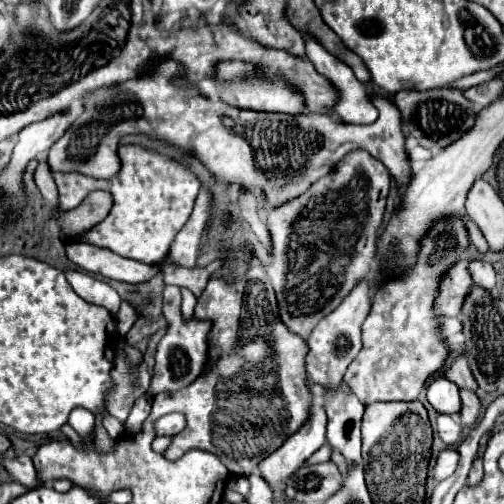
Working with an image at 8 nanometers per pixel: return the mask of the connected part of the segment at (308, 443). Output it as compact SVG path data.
M311 403L311 413L305 425L301 425L275 453L261 461L259 471L263 479L271 487L285 481L295 469L303 465L305 459L309 459L319 447L325 445L325 427L327 415L323 405Z

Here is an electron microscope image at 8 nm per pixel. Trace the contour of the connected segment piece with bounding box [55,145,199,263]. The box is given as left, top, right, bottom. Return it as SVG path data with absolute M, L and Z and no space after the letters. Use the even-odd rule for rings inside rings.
M139 145L119 147L121 173L113 179L91 179L79 173L55 173L59 189L59 207L63 211L75 209L91 191L103 189L117 199L105 221L95 225L83 235L85 243L107 247L121 257L135 259L141 263L161 263L177 231L187 223L193 203L199 193L197 177L181 163L143 149Z

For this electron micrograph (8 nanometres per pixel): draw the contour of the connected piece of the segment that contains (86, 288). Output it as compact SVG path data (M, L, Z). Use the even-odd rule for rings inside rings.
M65 269L65 277L67 277L69 285L75 289L75 293L79 297L83 297L87 303L101 305L101 307L109 309L113 315L119 311L122 300L119 299L117 291L111 285L107 285L105 281L99 281L89 273L79 273L73 269Z

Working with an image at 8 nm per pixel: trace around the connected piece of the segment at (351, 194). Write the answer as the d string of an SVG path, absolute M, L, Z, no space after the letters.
M353 149L333 167L329 175L311 185L307 193L267 215L271 233L271 263L267 267L267 275L277 295L281 321L301 339L307 339L315 325L335 311L339 301L343 301L343 297L347 297L347 293L375 267L377 231L383 221L389 179L391 173L379 159L371 157L365 149Z

